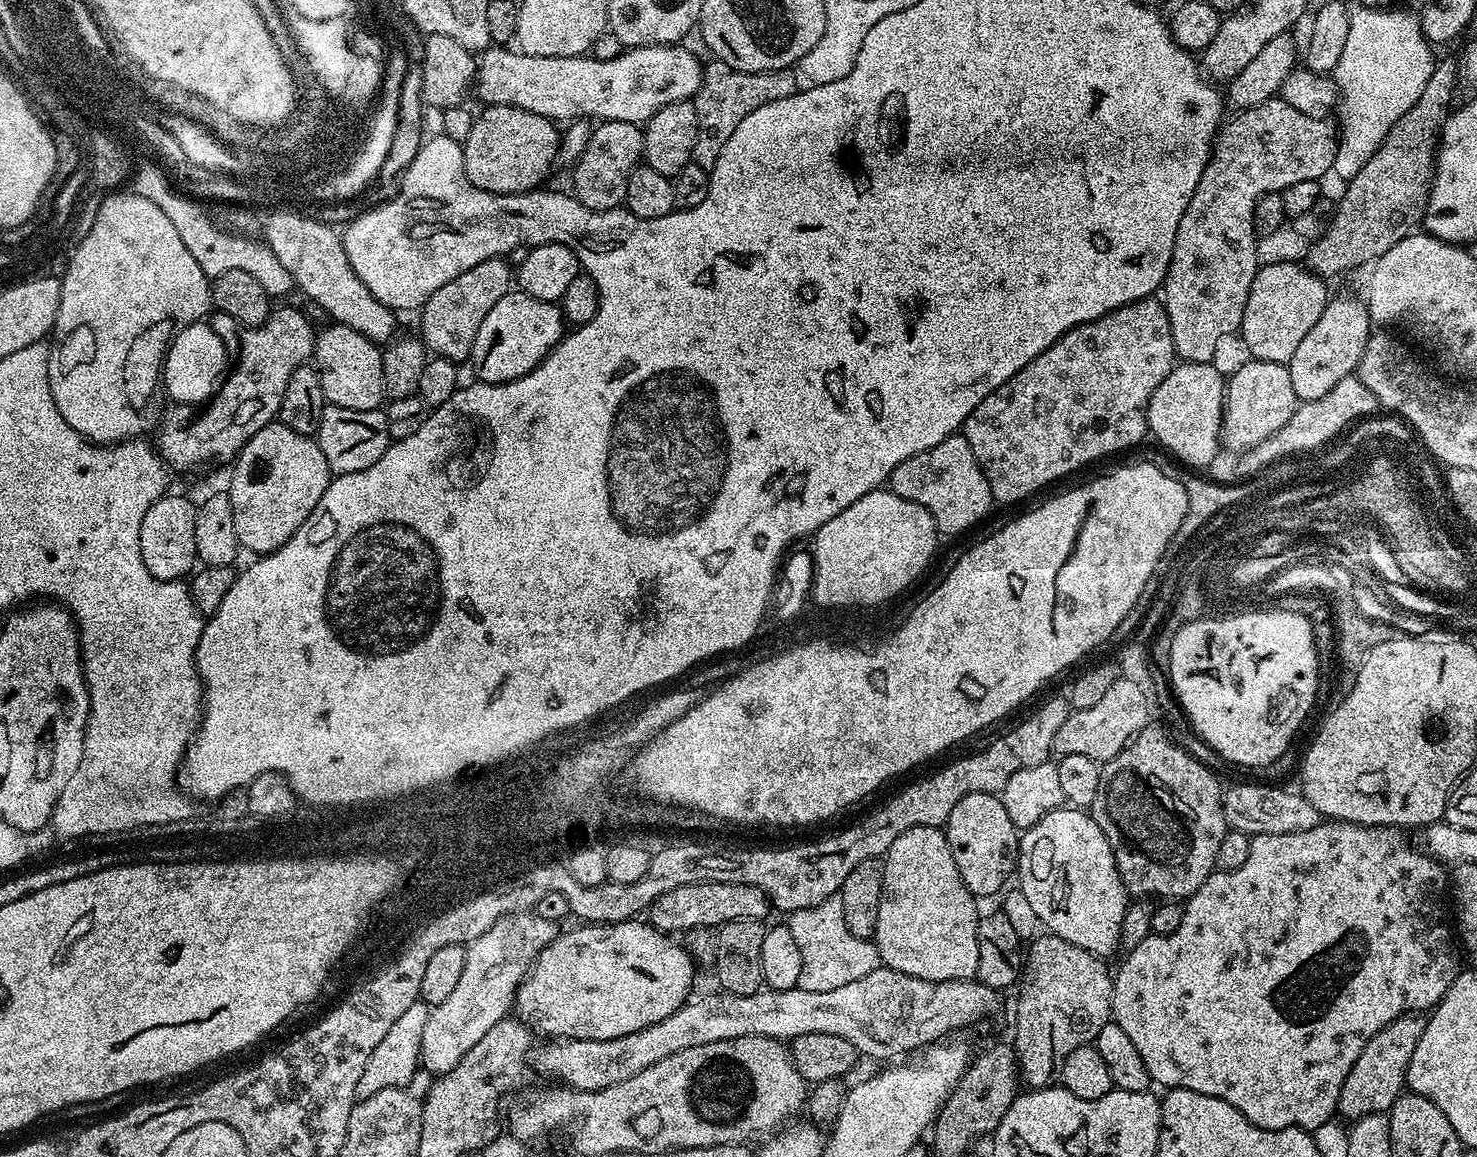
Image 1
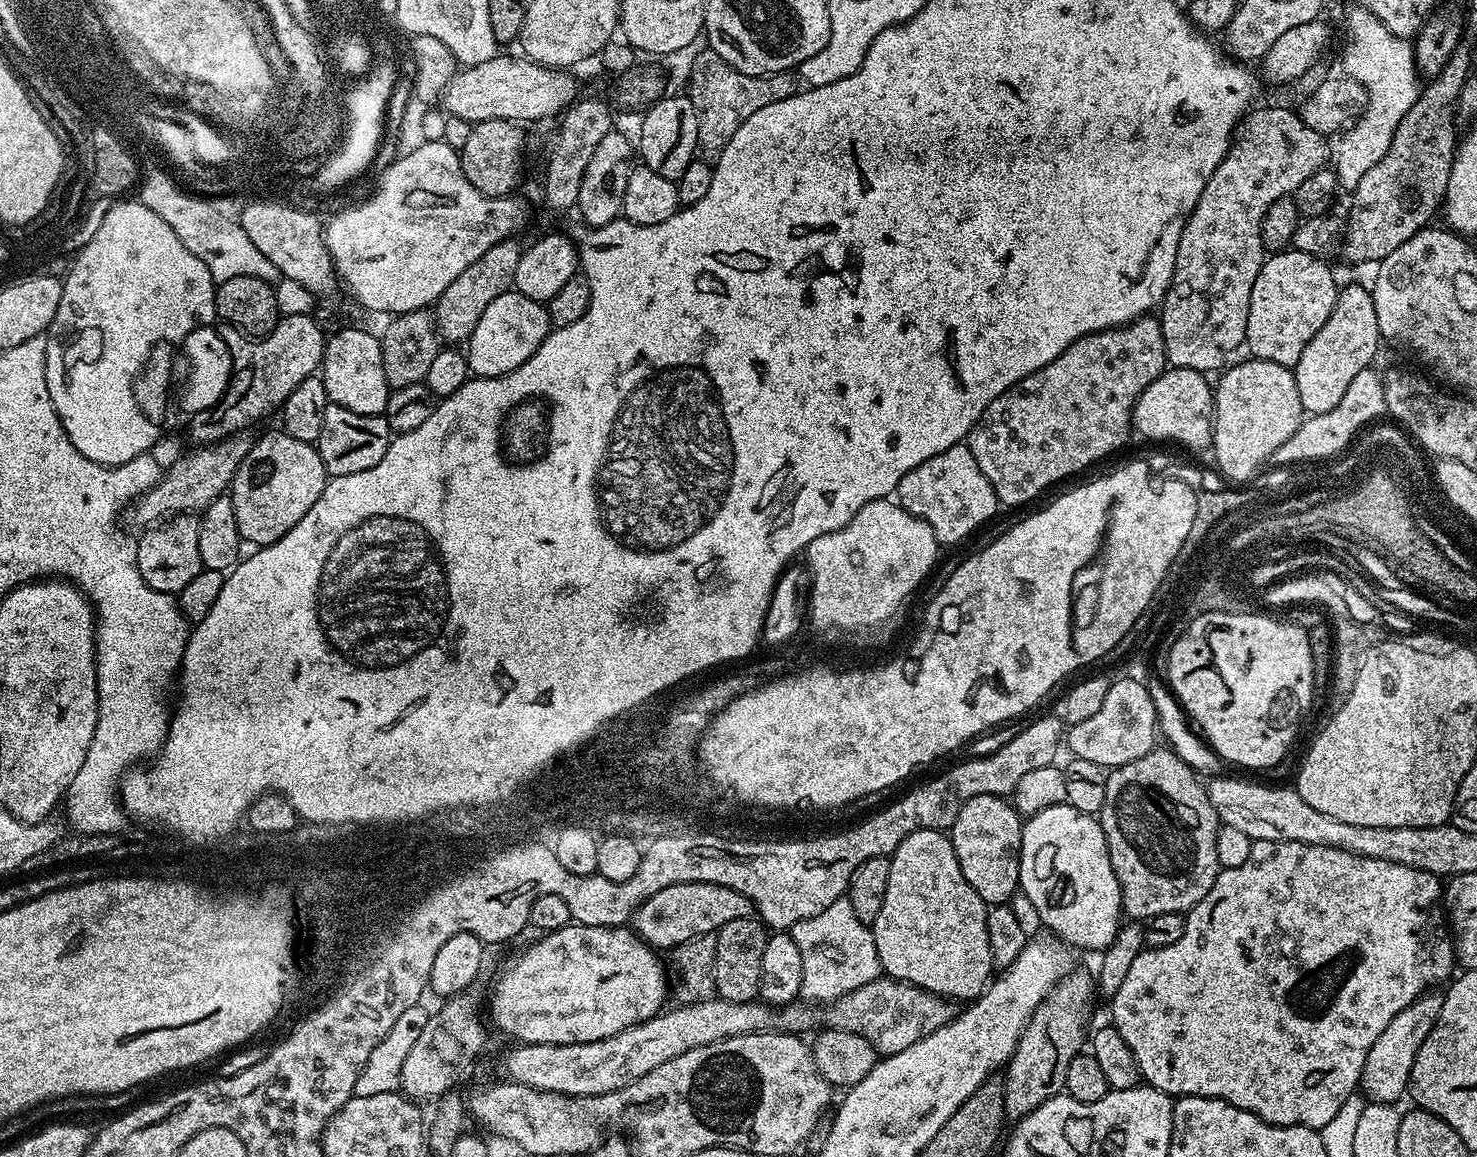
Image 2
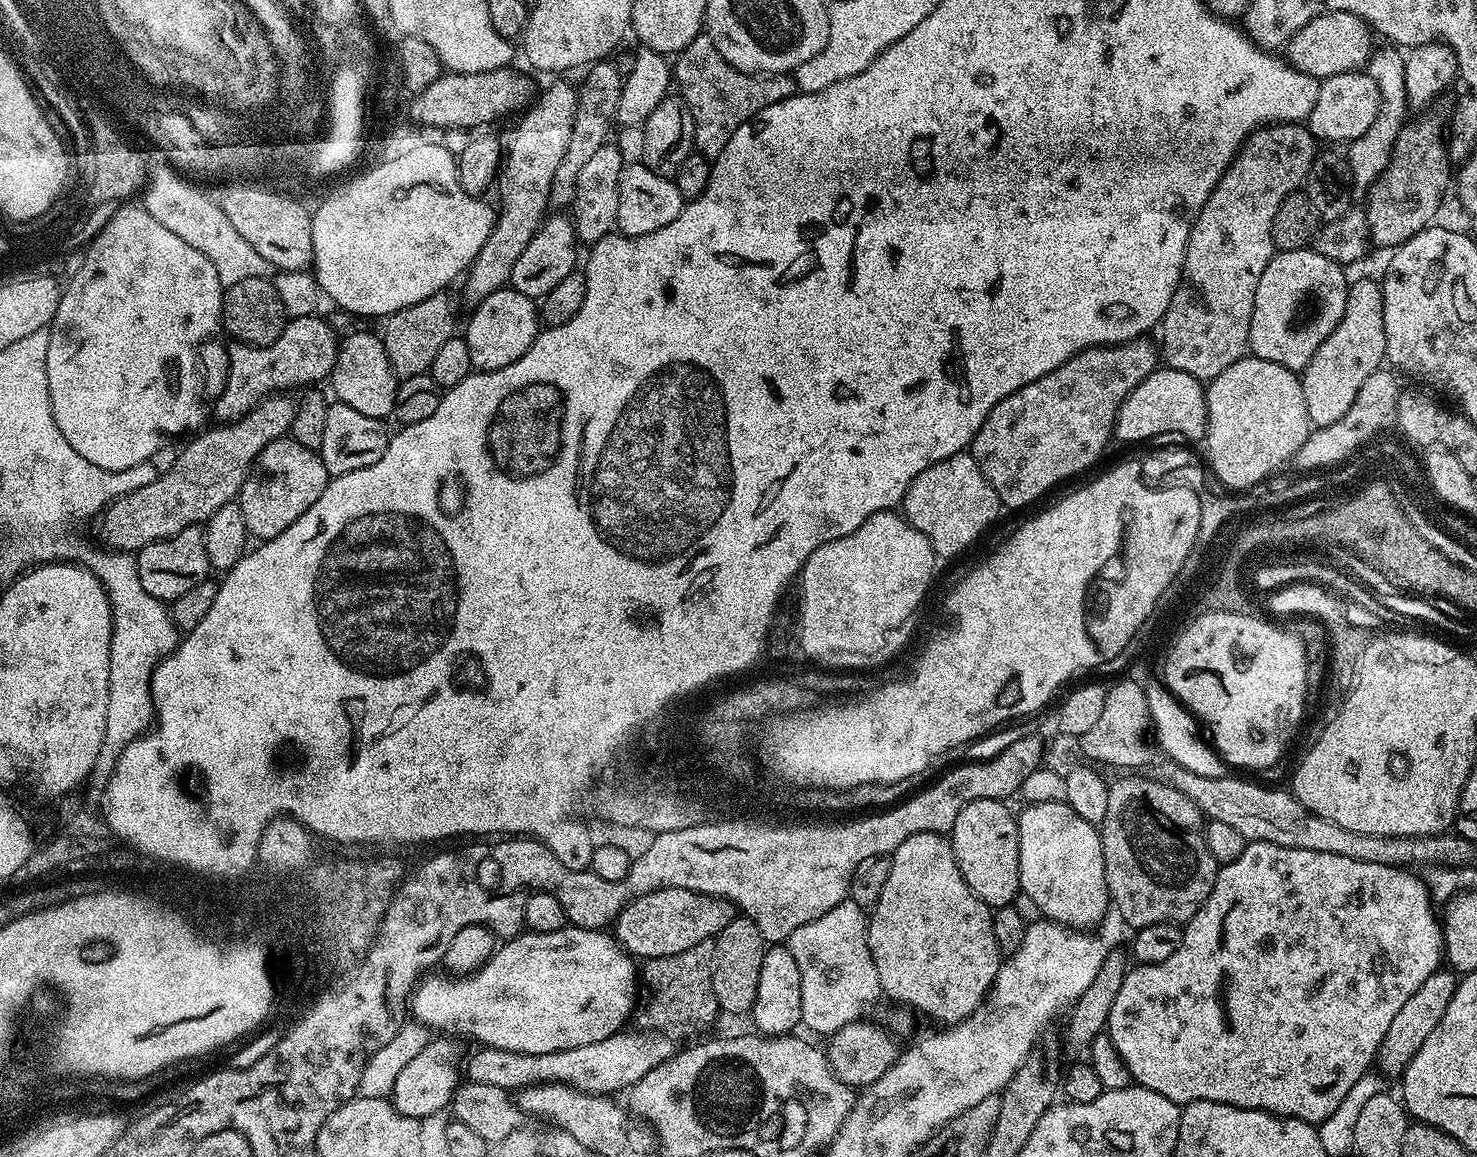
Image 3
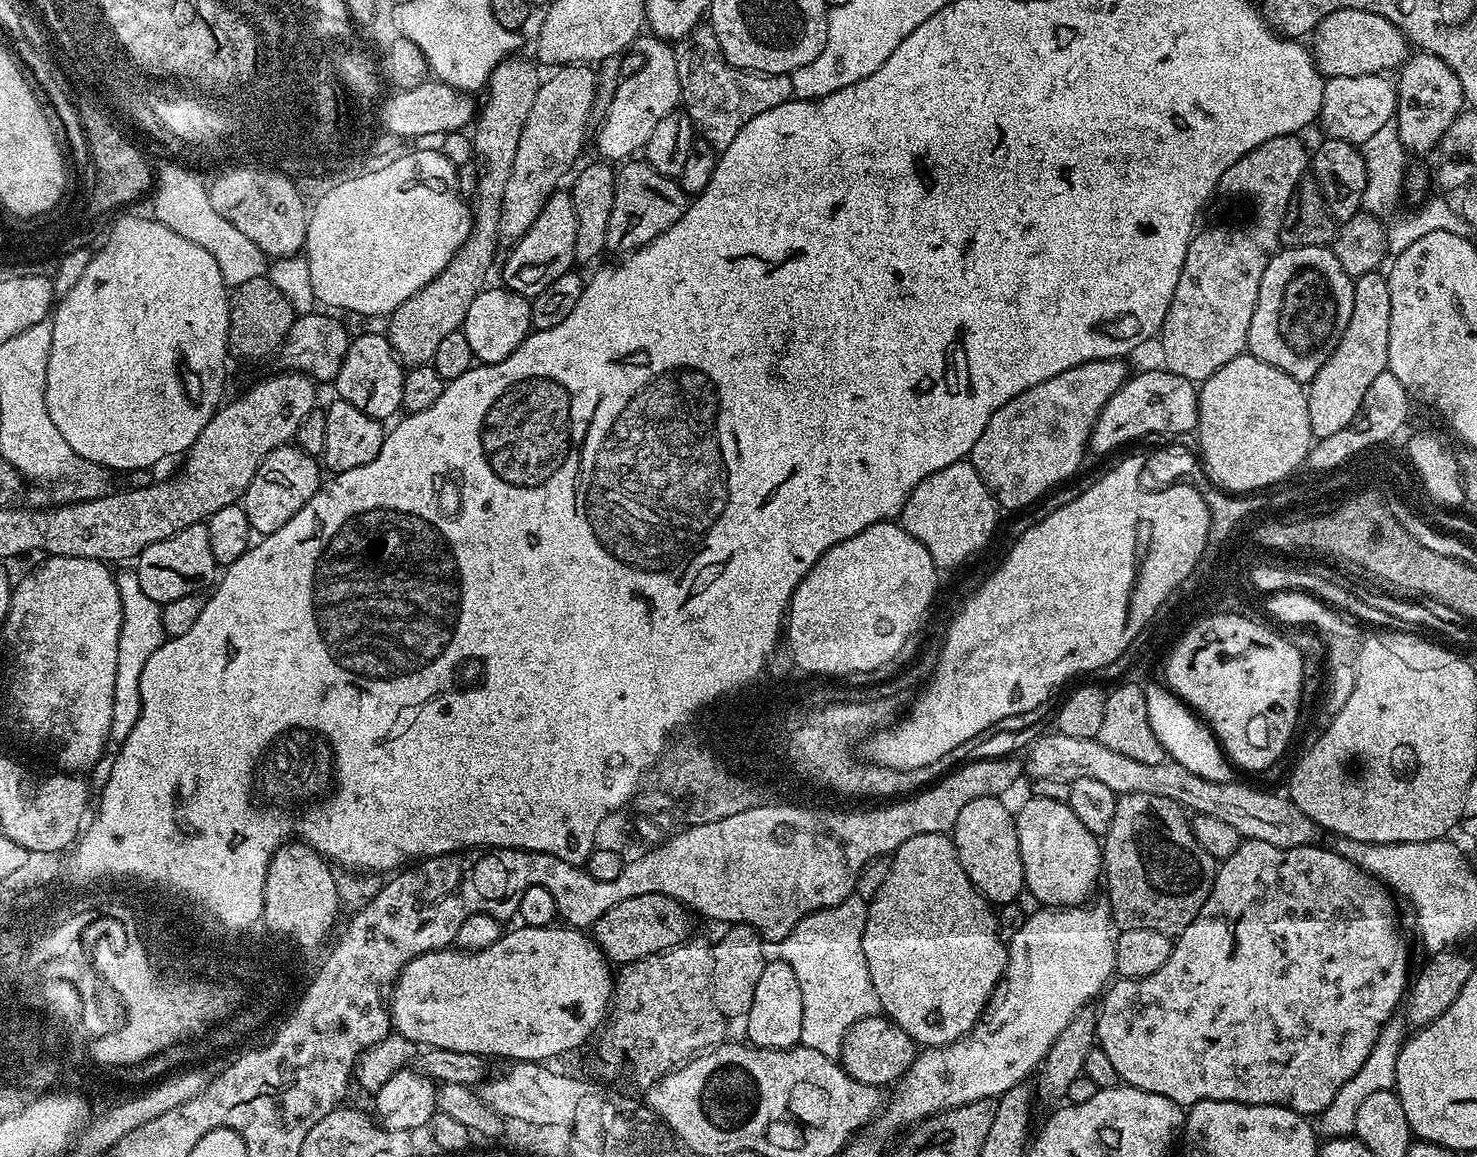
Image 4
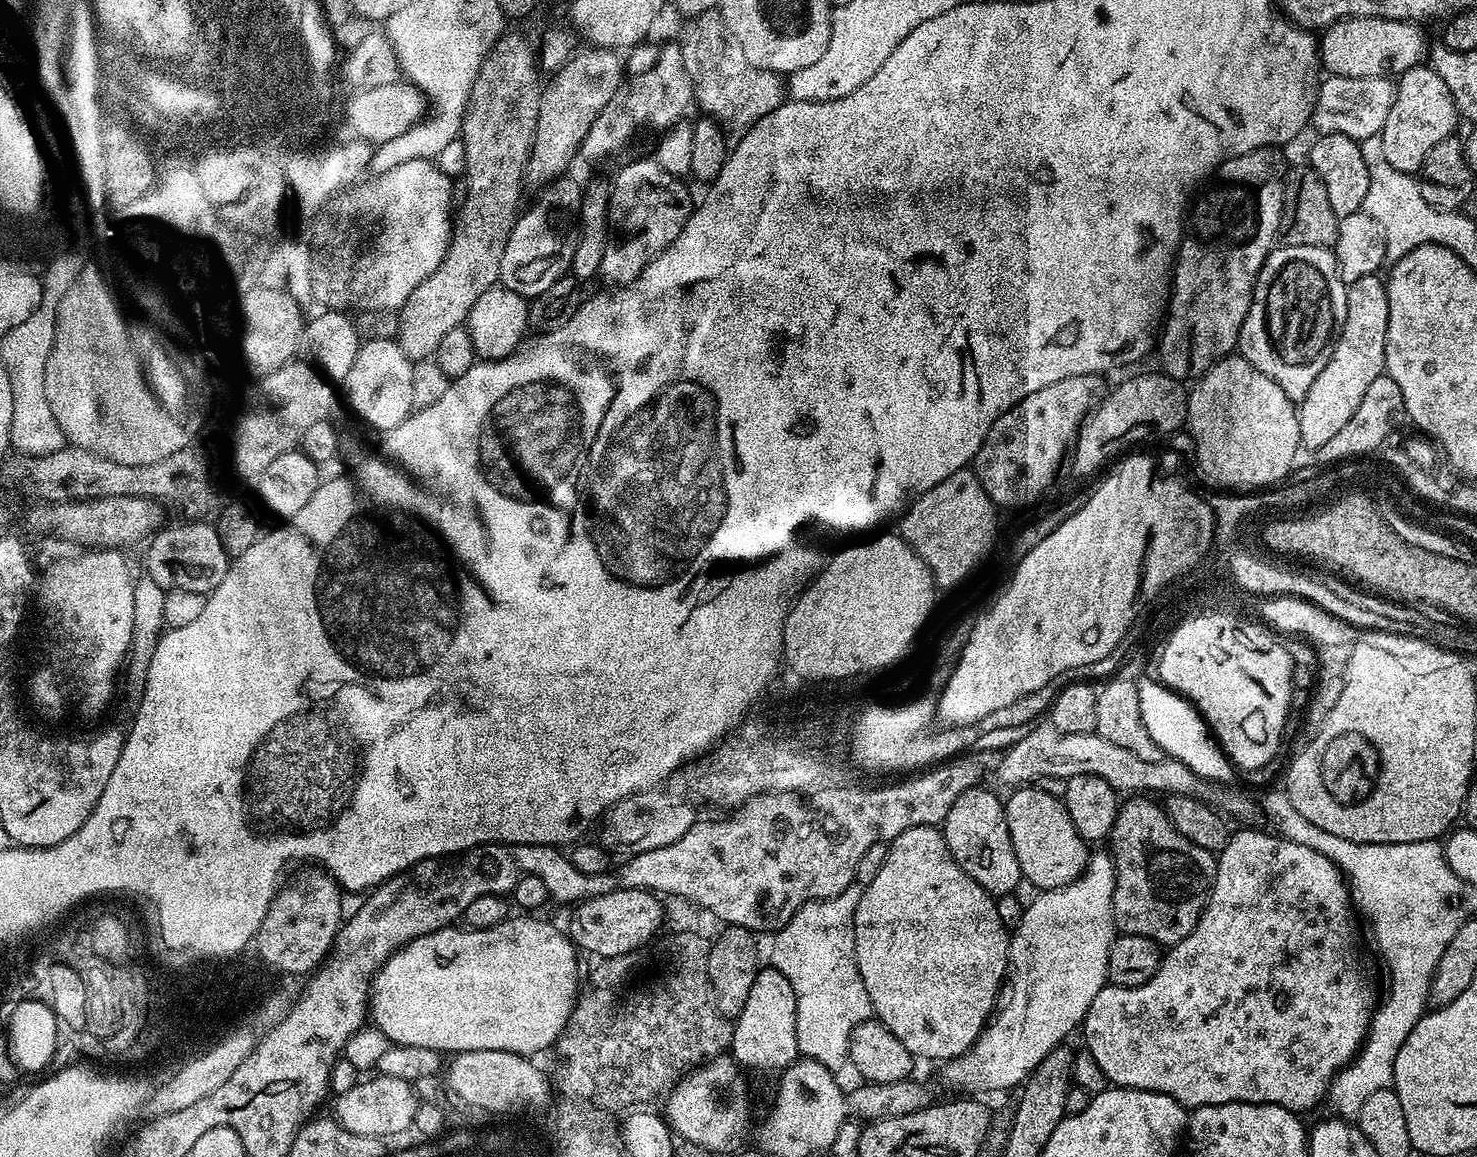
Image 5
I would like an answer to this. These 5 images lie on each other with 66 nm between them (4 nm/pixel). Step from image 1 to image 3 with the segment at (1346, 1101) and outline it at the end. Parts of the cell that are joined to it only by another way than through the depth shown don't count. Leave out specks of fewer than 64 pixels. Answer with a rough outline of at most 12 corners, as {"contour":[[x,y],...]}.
{"contour":[[1430,974],[1394,1014],[1375,1063],[1403,1076],[1442,1022],[1458,976]]}

